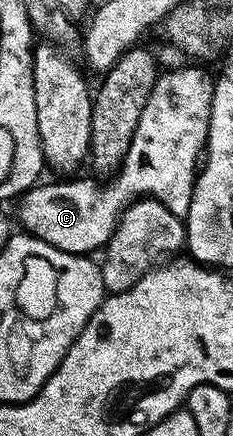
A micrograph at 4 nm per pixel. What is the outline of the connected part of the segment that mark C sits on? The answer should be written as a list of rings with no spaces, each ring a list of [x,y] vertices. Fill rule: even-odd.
[[[193,67],[171,72],[166,83],[164,80],[155,85],[143,117],[139,117],[131,149],[111,181],[102,182],[105,183],[102,187],[93,177],[81,180],[69,177],[66,183],[38,182],[16,200],[16,222],[20,226],[22,223],[28,234],[47,241],[47,245],[55,245],[55,249],[63,249],[63,253],[89,255],[100,252],[109,242],[117,228],[117,218],[135,199],[157,199],[171,213],[188,215],[199,160],[209,141],[212,108],[211,79],[209,83],[208,77]]]

